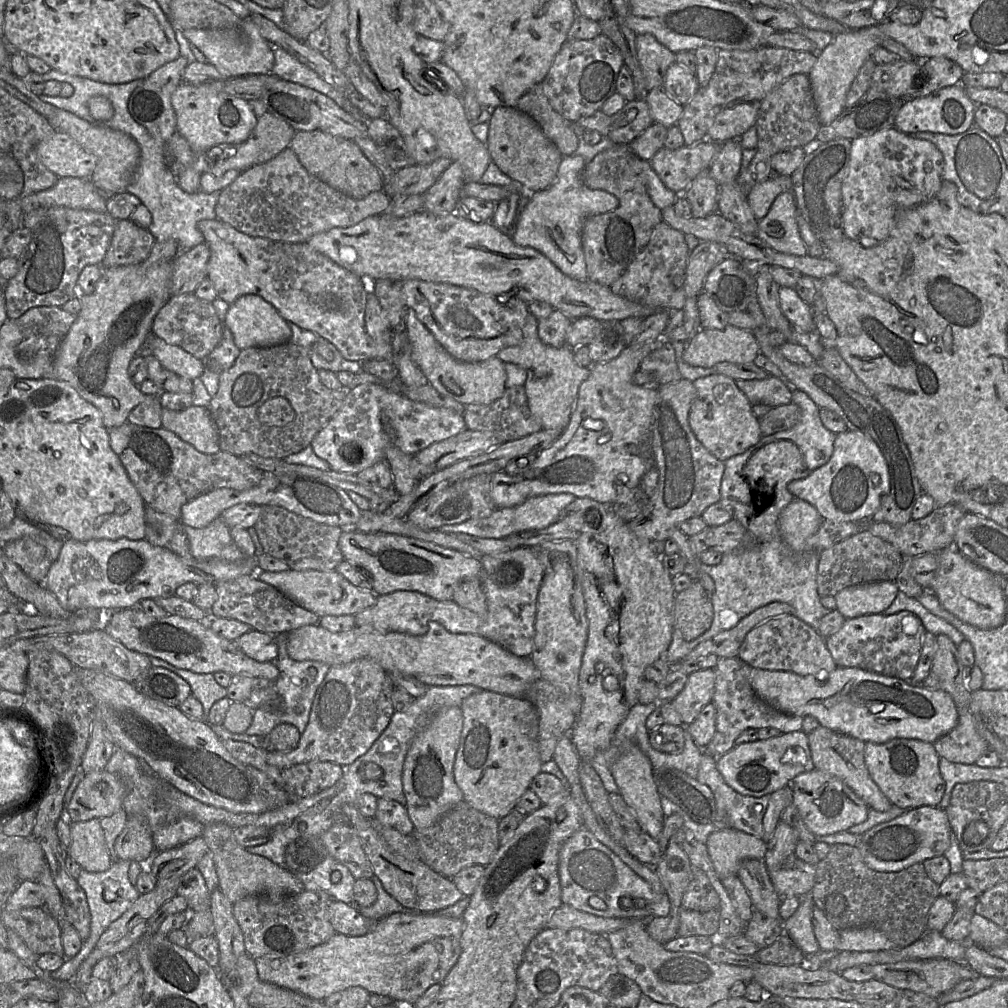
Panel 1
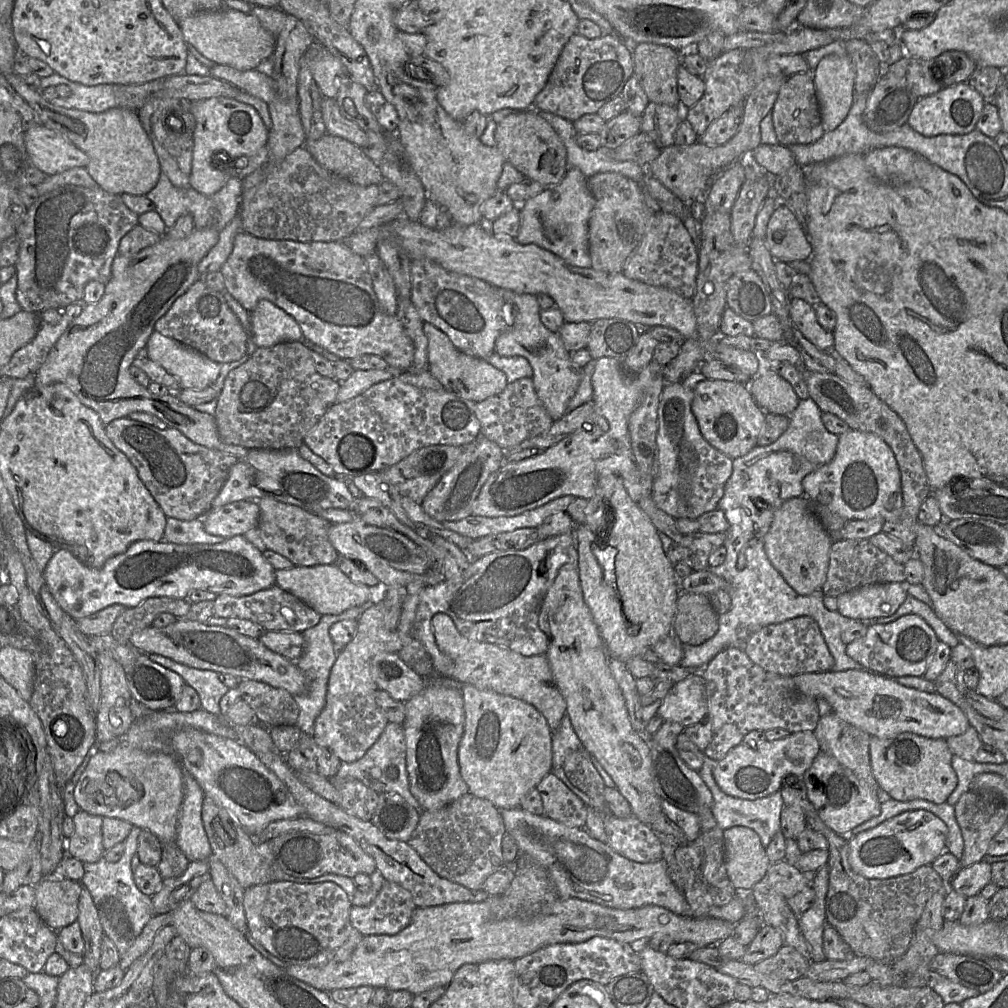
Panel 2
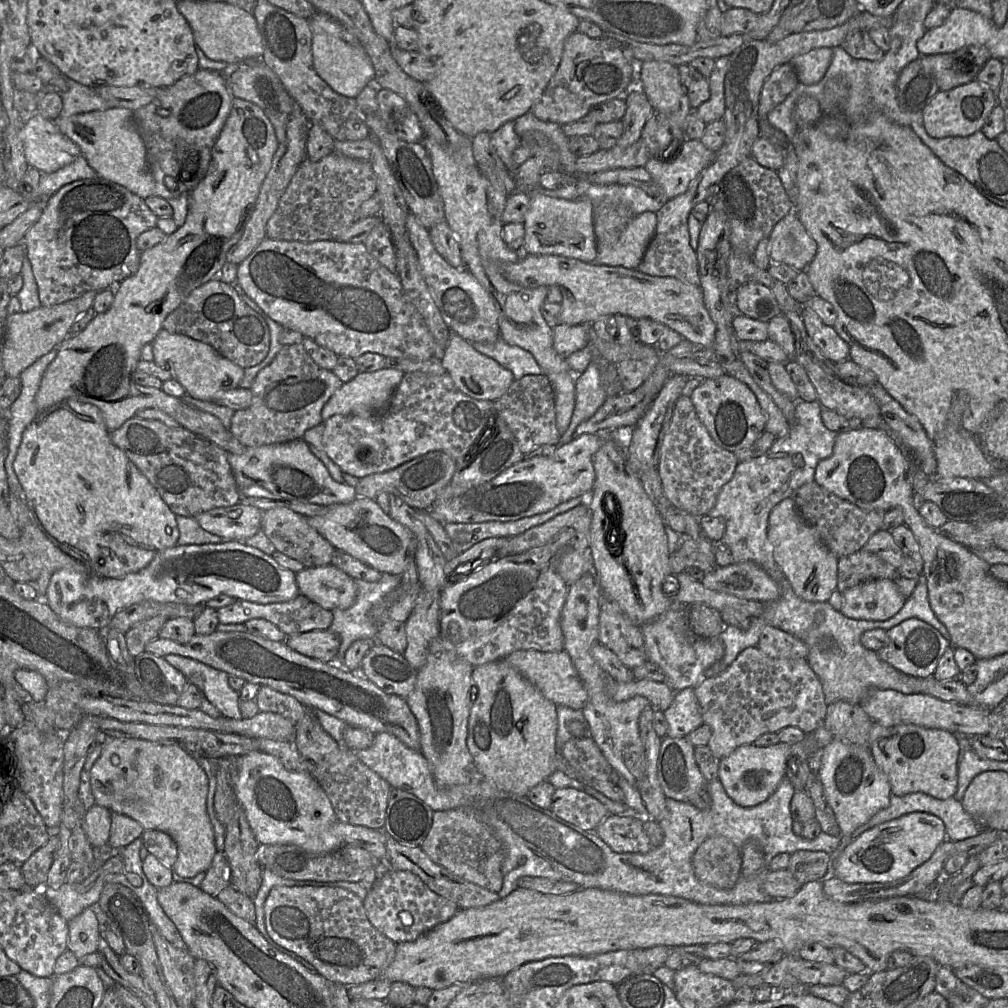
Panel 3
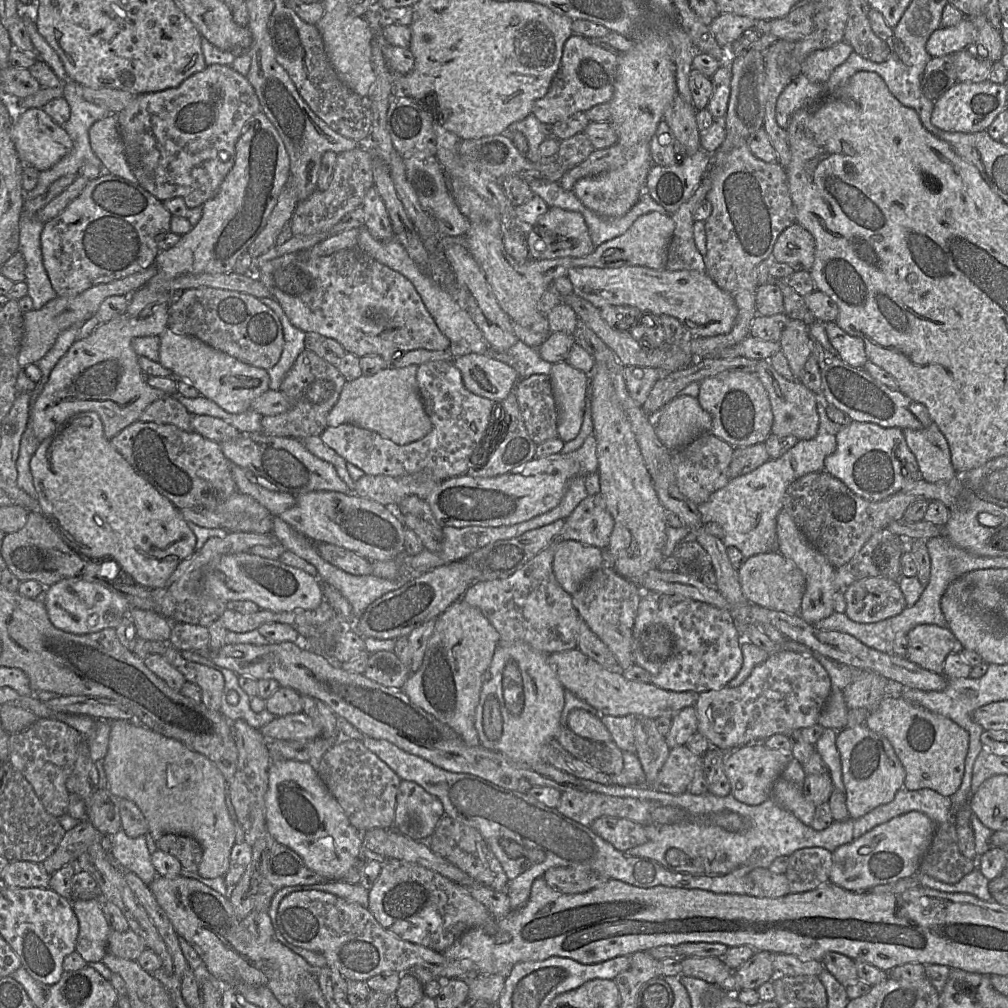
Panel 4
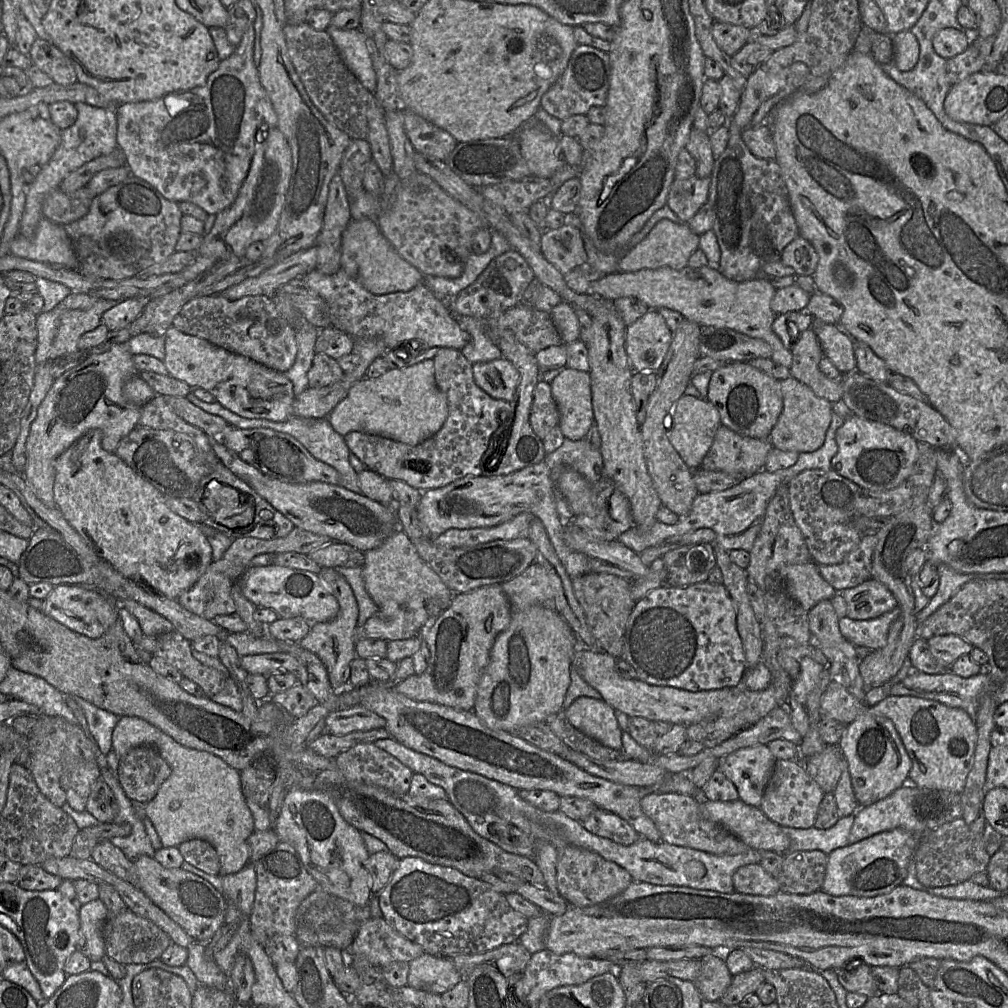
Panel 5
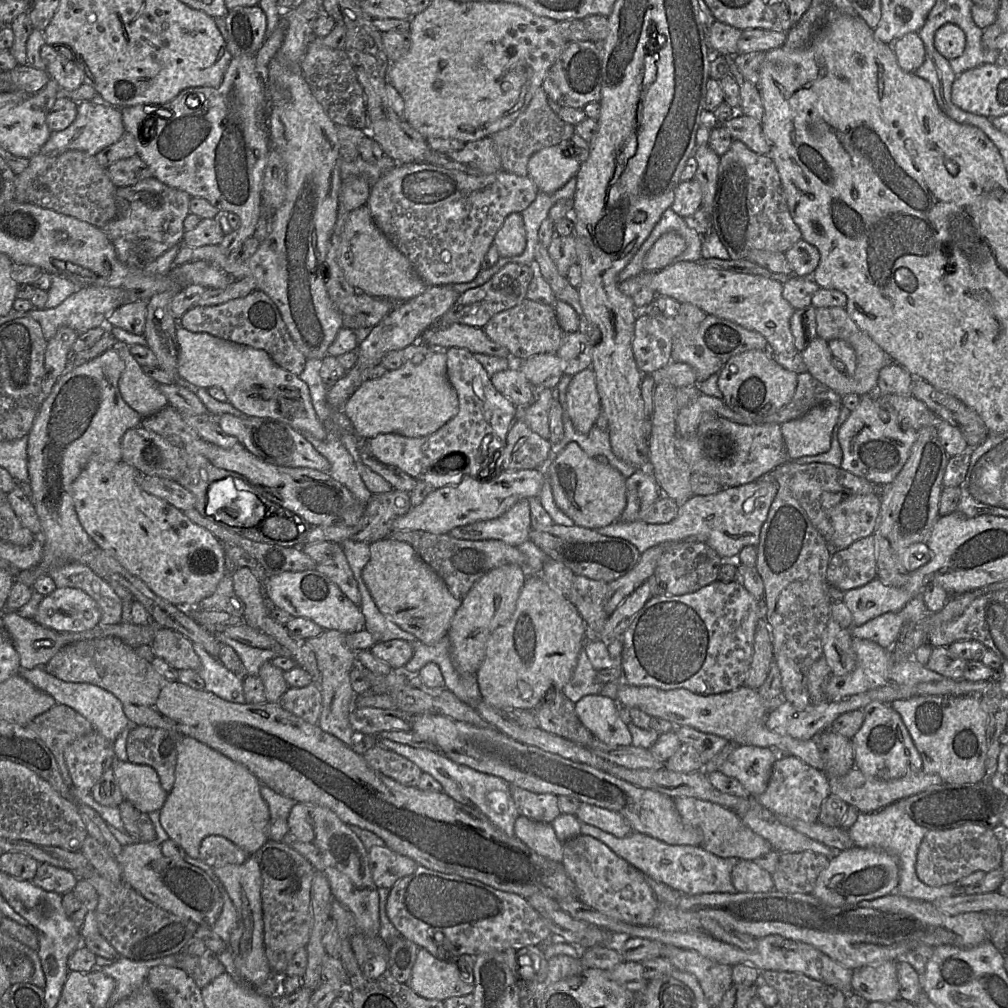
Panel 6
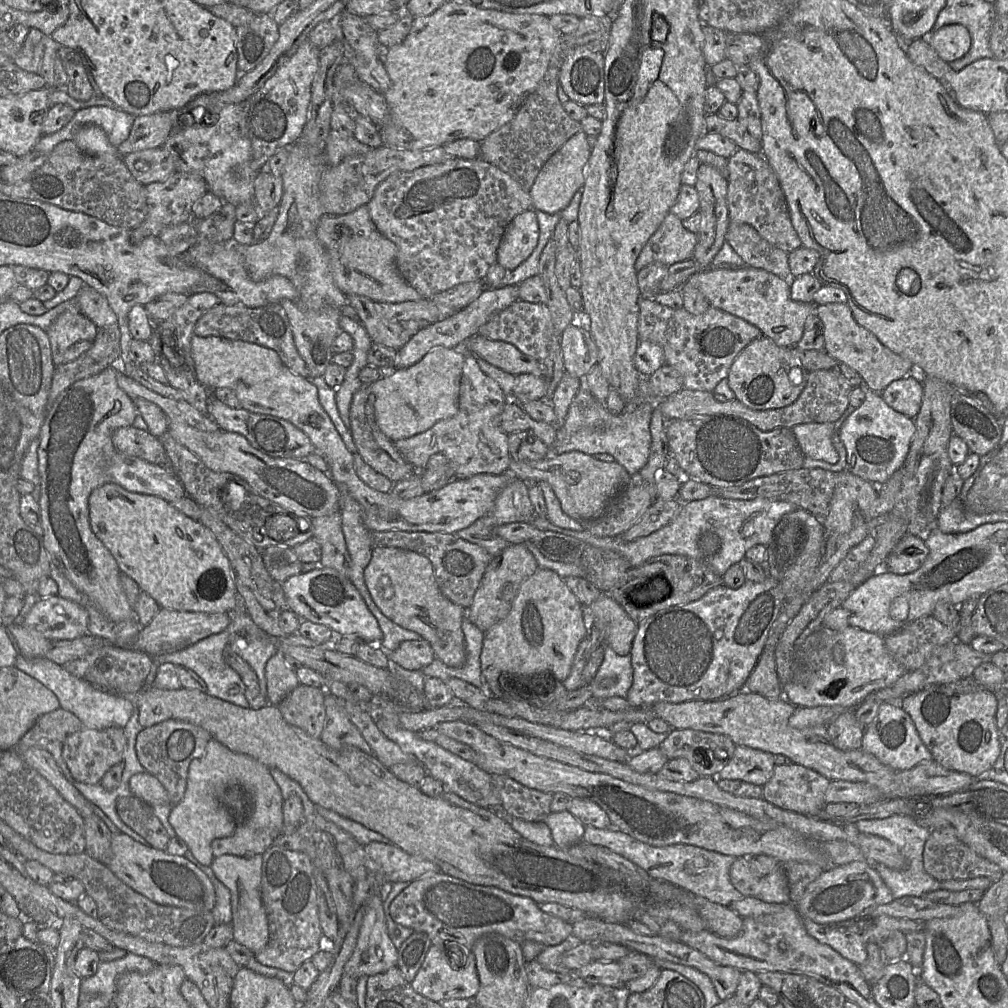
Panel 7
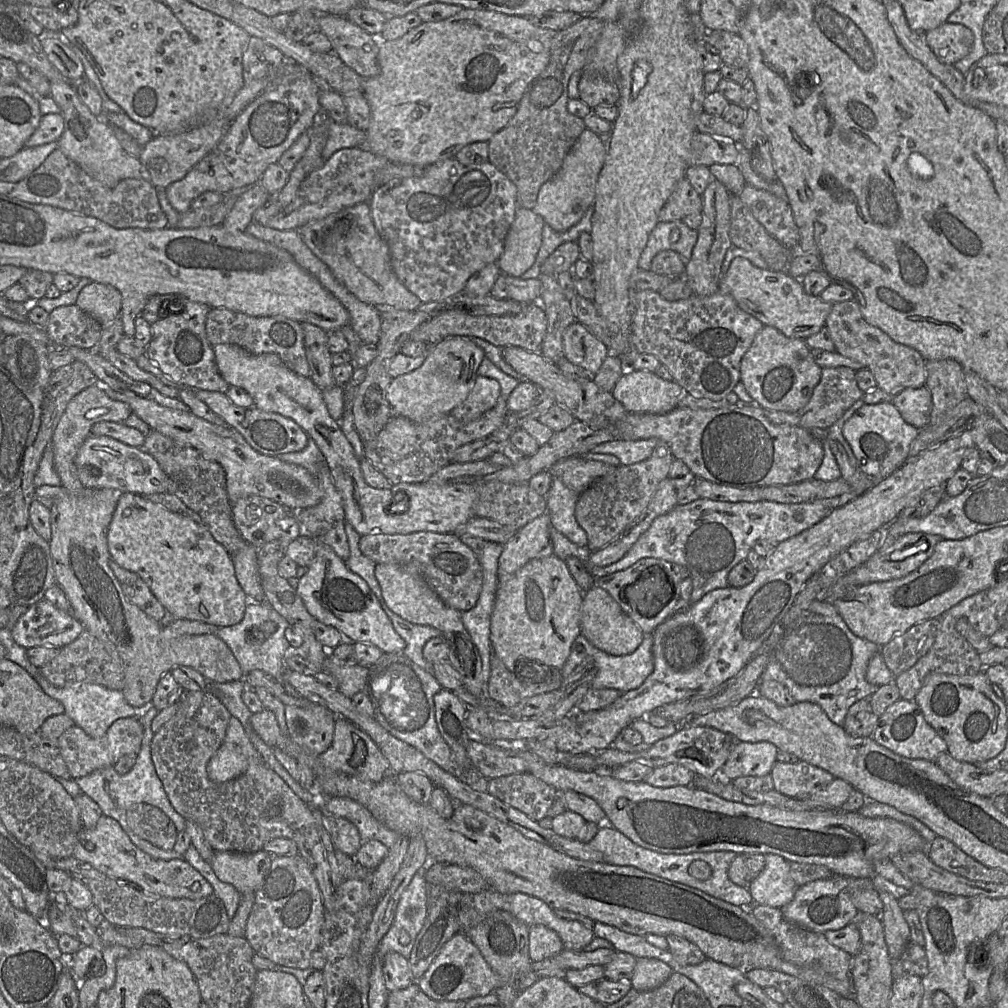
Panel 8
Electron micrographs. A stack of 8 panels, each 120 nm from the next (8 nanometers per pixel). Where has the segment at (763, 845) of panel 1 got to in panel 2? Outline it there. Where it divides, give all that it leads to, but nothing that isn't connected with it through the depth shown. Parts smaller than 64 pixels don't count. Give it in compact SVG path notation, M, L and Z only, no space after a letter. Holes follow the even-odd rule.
M744 826L725 829L723 836L727 875L736 893L749 893L770 867L766 849L759 835Z

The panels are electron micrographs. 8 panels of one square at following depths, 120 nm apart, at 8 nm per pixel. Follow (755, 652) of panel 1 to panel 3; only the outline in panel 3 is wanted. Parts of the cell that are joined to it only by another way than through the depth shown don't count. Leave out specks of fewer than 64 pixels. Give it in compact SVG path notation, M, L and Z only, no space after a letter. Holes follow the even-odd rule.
M773 626L764 627L756 647L766 656L776 659L807 659L809 653L804 641Z

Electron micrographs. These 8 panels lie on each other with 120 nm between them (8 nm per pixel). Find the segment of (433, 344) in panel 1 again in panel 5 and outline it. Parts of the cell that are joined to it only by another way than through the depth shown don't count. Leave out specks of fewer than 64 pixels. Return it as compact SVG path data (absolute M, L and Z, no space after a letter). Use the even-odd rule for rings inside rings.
M507 359L473 364L476 384L495 399L511 402L519 384L520 374Z

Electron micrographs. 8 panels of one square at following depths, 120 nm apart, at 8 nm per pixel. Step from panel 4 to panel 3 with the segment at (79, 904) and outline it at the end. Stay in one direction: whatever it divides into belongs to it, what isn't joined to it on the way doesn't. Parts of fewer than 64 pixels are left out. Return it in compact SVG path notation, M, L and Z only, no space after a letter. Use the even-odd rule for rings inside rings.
M93 907L69 921L67 950L79 960L82 957L99 951L102 943L99 923Z

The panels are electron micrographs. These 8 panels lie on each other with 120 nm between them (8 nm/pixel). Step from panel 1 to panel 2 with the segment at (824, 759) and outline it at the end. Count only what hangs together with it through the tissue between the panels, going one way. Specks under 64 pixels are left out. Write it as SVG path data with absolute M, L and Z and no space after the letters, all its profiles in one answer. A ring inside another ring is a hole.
M832 711L820 718L813 732L819 742L821 753L834 757L843 767L850 770L856 776L864 788L877 792L881 803L890 799L879 788L873 776L869 754L871 736L868 733L845 722Z

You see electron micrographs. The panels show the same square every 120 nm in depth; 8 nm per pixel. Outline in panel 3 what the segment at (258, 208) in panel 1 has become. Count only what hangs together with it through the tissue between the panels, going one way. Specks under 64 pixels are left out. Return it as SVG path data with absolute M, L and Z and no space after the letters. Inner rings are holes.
M337 153L317 162L305 157L267 222L266 236L299 242L336 241L356 221L356 213L362 203L376 192L377 178L369 161Z

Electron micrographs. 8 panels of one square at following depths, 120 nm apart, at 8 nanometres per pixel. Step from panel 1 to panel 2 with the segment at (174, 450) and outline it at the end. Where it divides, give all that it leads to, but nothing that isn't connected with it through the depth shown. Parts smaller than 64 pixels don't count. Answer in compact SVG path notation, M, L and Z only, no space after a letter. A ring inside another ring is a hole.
M129 417L114 420L106 425L105 428L109 439L136 468L139 478L167 518L183 521L203 518L226 483L230 468L238 462L236 456L196 444L175 428L159 429L155 426L132 420Z

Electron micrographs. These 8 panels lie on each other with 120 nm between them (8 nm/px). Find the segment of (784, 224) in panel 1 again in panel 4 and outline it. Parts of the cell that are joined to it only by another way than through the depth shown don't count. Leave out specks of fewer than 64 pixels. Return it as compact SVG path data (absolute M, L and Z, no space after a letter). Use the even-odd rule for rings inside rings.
M797 222L779 235L773 251L774 261L788 264L795 271L810 271L815 258L815 238Z

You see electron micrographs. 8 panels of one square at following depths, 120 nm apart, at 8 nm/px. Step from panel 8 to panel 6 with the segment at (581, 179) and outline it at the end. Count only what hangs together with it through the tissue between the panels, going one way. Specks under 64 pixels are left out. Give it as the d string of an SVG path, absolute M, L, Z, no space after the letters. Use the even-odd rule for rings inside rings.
M569 140L534 153L528 161L527 169L528 176L538 191L551 194L576 177L580 166L581 163L574 156L574 147Z

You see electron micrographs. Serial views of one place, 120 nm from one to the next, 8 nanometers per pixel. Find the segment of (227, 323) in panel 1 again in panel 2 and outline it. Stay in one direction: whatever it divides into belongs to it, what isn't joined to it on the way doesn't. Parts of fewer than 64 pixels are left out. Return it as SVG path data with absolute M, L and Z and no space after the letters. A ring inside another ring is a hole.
M265 299L260 300L250 312L250 337L257 347L271 347L282 342L304 339L296 320Z

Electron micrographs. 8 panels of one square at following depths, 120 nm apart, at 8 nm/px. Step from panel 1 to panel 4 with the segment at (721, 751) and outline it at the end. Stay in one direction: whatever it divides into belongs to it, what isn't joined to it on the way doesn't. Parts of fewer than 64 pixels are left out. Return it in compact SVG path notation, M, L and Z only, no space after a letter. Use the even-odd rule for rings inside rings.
M781 651L774 654L770 654L768 658L761 664L757 665L745 680L743 684L738 687L724 687L720 690L710 690L702 692L694 705L698 718L697 732L701 733L710 743L711 747L717 748L723 752L732 752L739 747L756 743L763 742L767 738L774 734L789 734L795 730L801 730L804 728L810 728L815 724L818 724L818 718L821 711L823 710L826 702L828 701L832 693L832 685L830 677L825 668L818 662L813 654L801 654L789 651Z

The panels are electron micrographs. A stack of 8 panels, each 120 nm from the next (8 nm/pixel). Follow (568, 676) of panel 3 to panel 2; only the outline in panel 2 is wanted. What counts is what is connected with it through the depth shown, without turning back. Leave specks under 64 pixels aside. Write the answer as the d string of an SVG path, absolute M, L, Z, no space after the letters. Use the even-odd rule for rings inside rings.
M443 613L433 616L431 625L438 648L451 660L451 677L446 678L523 700L546 718L553 732L559 727L567 704L553 681L545 655L524 656L496 644L470 640L460 634L452 618Z

